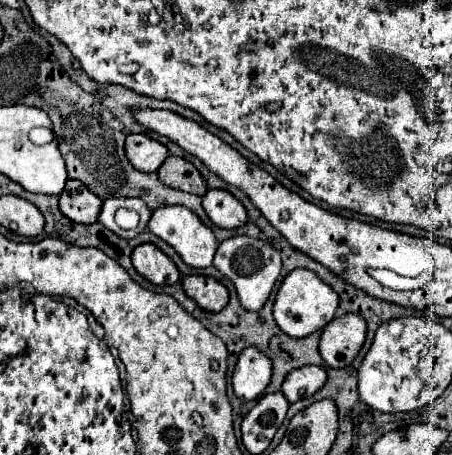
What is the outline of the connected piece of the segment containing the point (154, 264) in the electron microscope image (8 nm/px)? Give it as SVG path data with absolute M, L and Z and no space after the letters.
M143 243L135 247L131 261L137 273L155 285L173 285L181 277L177 265L153 243Z

